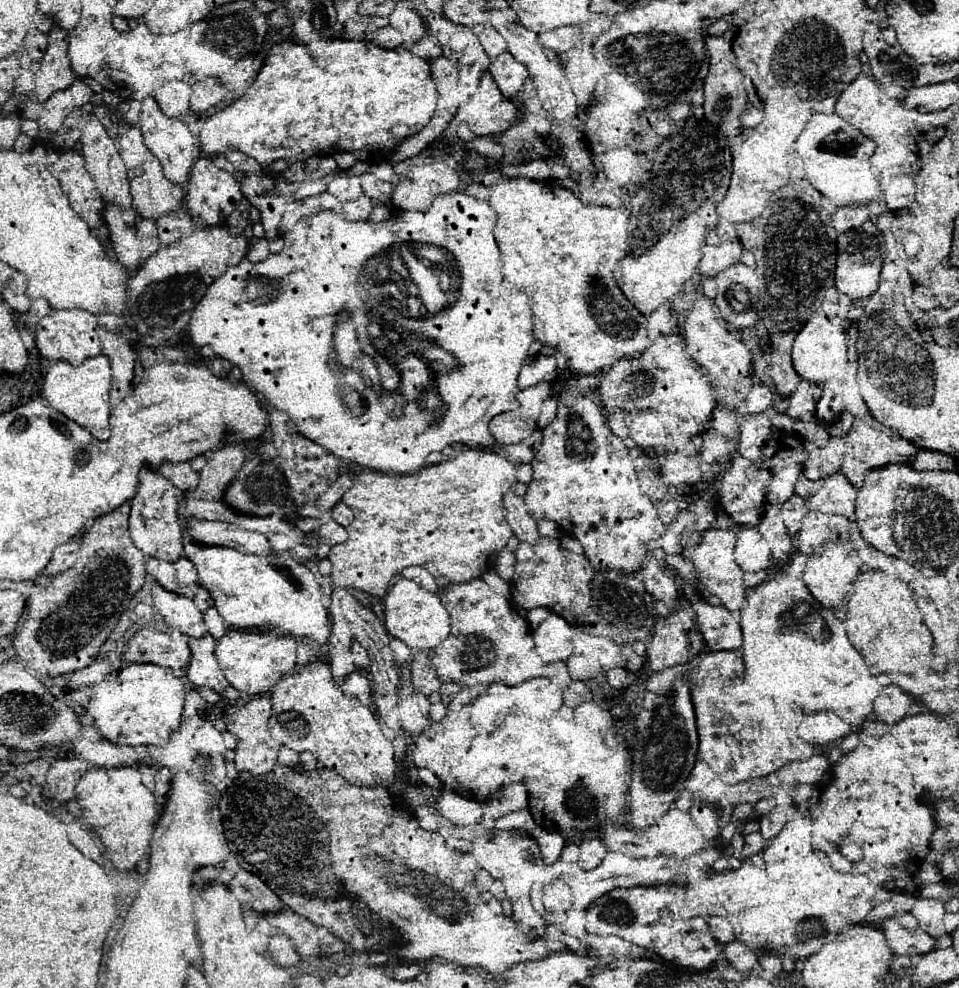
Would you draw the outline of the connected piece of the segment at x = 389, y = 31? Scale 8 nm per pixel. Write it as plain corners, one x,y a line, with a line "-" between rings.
386,24
384,28
380,28
380,30
376,30
376,32
374,32
372,40
374,40
374,44
376,44
376,46
392,50
392,48
396,48
396,46
400,46
400,44
404,42
404,36
402,36
394,26

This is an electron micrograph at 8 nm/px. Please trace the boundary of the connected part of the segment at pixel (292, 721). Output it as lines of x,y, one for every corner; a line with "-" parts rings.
308,664
302,672
286,676
274,686
272,720
284,728
284,746
314,754
324,768
352,785
384,786
390,791
401,780
393,743
384,738
376,716
368,706
338,690
326,664

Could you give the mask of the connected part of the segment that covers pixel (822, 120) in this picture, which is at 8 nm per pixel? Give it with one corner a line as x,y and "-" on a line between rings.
814,112
810,116
810,122
798,132
798,138
792,146
796,158
802,164
802,172
808,180
808,184
830,198
834,204
868,204
876,198
878,192
878,180
870,170
870,156
876,150
876,144
872,138
860,134
852,126
848,126
840,116
834,112
822,114

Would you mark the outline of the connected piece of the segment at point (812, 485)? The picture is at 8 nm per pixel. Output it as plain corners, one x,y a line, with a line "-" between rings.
799,478
794,494
798,494
798,496
801,496
802,498
808,498
808,496
814,496
820,488
822,488
822,480
808,482
808,479
806,478

